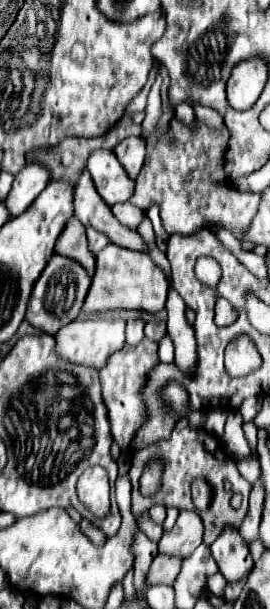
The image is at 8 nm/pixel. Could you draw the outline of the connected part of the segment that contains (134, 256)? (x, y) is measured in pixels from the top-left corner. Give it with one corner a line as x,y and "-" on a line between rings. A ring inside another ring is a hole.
108,244
104,250
96,254
96,274
92,278
92,286
84,302
84,312
98,312
98,310
160,312
166,306
168,292
170,292
168,276
160,270
160,266
152,262
148,254

